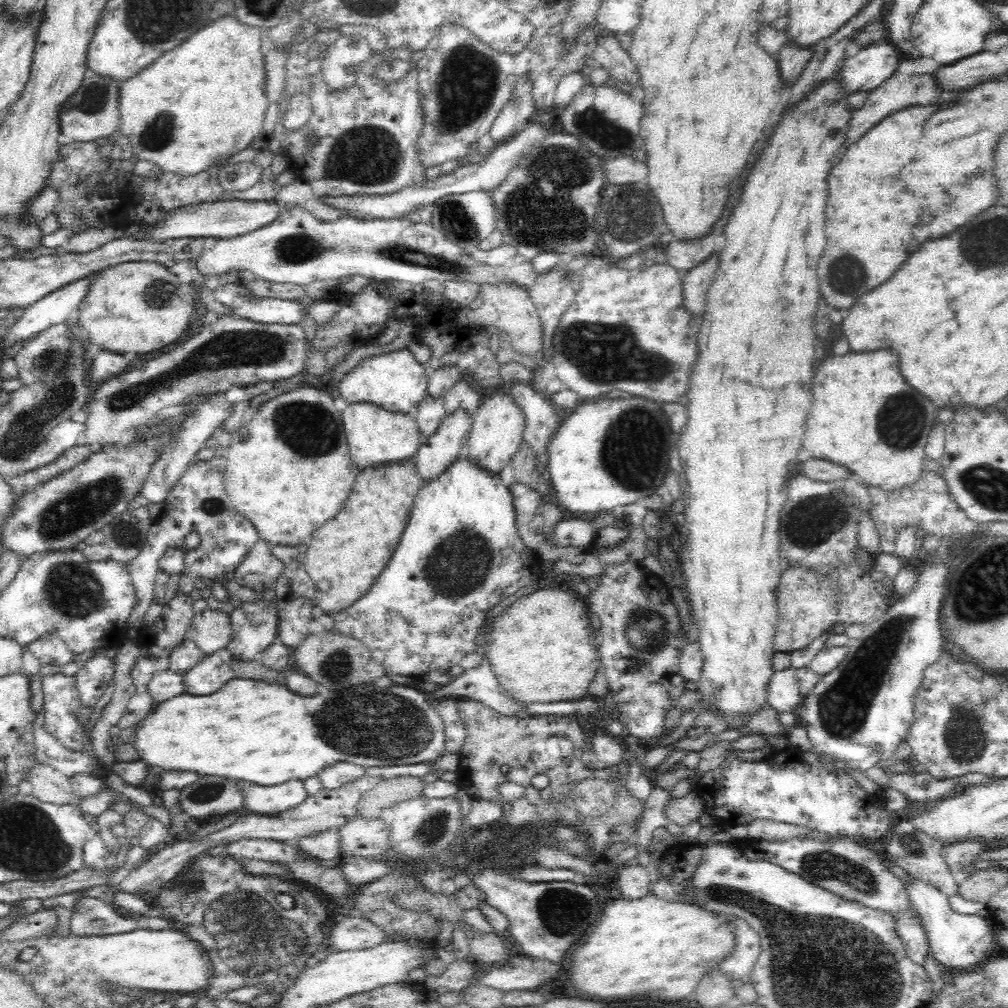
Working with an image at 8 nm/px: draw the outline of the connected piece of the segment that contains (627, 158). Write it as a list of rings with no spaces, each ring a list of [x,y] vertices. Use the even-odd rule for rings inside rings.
[[[618,155],[602,163],[606,184],[621,185],[644,181],[647,166],[644,161],[635,160],[632,155]]]

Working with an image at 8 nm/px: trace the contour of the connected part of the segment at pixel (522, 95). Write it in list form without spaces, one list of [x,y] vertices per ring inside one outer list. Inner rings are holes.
[[[520,76],[516,82],[511,100],[496,118],[490,128],[494,144],[504,142],[514,136],[519,122],[526,122],[539,111],[533,94],[533,81],[530,77]]]

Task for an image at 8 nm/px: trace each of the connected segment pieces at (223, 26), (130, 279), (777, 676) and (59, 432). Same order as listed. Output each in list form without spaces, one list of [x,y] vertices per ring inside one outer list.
[[[232,14],[206,24],[174,50],[156,58],[148,68],[122,82],[118,89],[119,131],[128,140],[135,160],[148,160],[171,173],[192,176],[201,174],[262,138],[262,127],[269,106],[264,95],[266,70],[261,44],[265,31],[248,28]]]
[[[157,262],[118,264],[99,272],[79,306],[78,326],[86,330],[97,350],[124,357],[148,354],[174,344],[186,334],[196,293],[195,287],[180,283],[176,275]]]
[[[792,667],[772,673],[766,685],[766,703],[777,713],[795,712],[803,696],[799,692],[799,682]]]
[[[66,419],[57,424],[23,462],[22,471],[31,471],[58,458],[78,442],[78,436],[85,432],[85,424]]]

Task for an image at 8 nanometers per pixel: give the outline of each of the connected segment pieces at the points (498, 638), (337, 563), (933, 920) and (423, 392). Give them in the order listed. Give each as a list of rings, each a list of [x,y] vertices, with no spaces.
[[[542,588],[533,594],[524,596],[506,607],[506,612],[492,621],[486,636],[484,656],[491,671],[498,679],[505,692],[518,703],[573,702],[586,696],[586,690],[596,678],[600,668],[600,658],[596,650],[596,631],[592,627],[588,606],[574,591]]]
[[[413,460],[359,471],[344,510],[314,532],[312,542],[307,544],[304,569],[314,585],[315,601],[310,605],[306,599],[300,598],[282,605],[278,611],[277,638],[284,646],[295,648],[308,638],[314,613],[331,616],[352,606],[370,591],[398,546],[408,524],[406,520],[410,518],[408,510],[412,510],[416,494],[423,486]]]
[[[916,876],[903,883],[907,895],[921,918],[929,949],[936,960],[946,969],[965,969],[990,958],[988,954],[996,946],[992,940],[995,929],[989,926],[988,918],[981,915],[964,915],[954,912],[948,895],[926,884]]]
[[[410,351],[391,352],[364,359],[356,368],[342,376],[338,385],[339,396],[346,400],[347,404],[367,402],[378,408],[387,409],[390,412],[413,413],[414,408],[428,400],[428,398],[444,398],[450,392],[458,380],[462,379],[460,371],[456,367],[445,367],[434,371],[433,375],[426,380],[424,366],[419,364]]]

